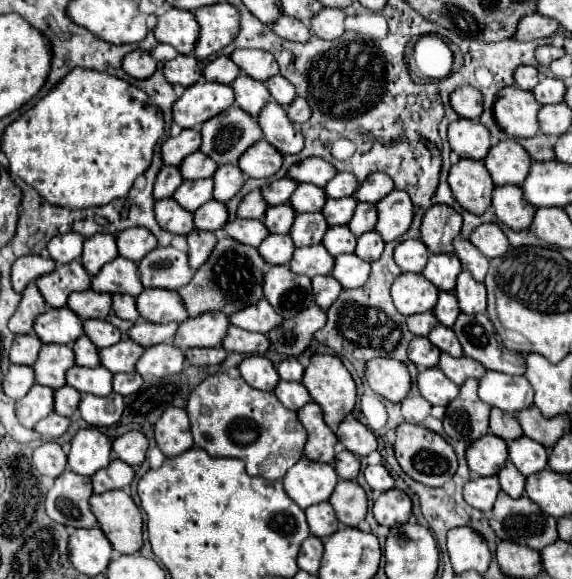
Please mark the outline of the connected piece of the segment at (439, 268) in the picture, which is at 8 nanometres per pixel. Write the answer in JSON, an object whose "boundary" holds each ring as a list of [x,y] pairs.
{"boundary":[[[432,254],[422,274],[438,290],[454,290],[460,272],[462,272],[462,264],[456,254]]]}

